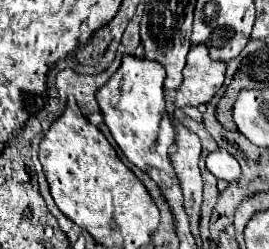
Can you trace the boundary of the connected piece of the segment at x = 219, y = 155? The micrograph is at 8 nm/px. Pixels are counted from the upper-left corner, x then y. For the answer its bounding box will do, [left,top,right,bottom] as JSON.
[206,149,240,181]

